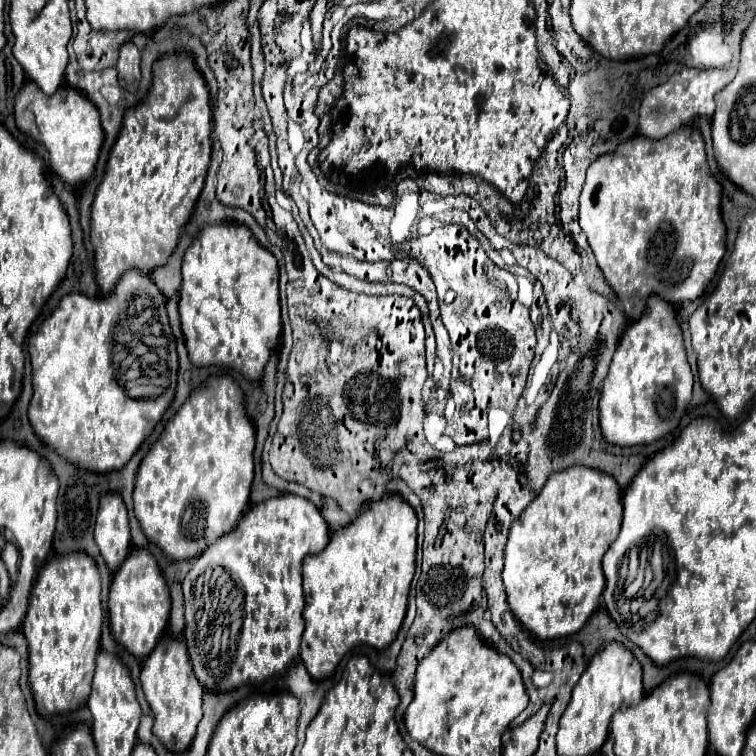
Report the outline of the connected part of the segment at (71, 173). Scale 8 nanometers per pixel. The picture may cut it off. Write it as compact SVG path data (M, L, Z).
M27 82L15 100L15 122L21 132L33 136L49 150L51 170L67 186L75 188L91 178L103 144L103 128L97 108L81 92L61 86L53 96L45 96L35 82Z

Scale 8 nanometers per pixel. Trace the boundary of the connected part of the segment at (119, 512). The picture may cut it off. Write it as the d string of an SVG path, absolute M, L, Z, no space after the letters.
M115 492L101 498L95 520L95 542L109 572L117 572L131 550L131 534L125 502Z

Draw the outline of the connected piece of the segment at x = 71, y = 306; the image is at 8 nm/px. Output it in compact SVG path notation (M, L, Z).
M133 270L121 276L121 284L117 284L117 292L113 292L113 296L109 298L89 298L79 292L71 292L63 296L59 306L53 310L53 314L45 318L39 330L29 338L27 350L29 350L31 366L33 366L33 396L29 402L29 422L33 426L33 432L67 462L79 468L85 468L89 472L113 472L113 470L123 468L131 460L131 456L137 452L141 442L151 434L151 430L161 420L165 410L169 408L175 396L175 386L177 386L177 350L175 350L175 338L169 326L169 320L167 320L165 304L167 304L167 298L159 292L153 280L147 274Z

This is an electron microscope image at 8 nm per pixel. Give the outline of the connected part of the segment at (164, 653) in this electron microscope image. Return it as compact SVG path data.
M165 636L159 642L159 646L143 662L141 684L153 712L153 734L171 752L185 752L185 748L189 748L195 738L199 720L203 718L205 688L201 688L199 680L193 676L189 654L185 652L185 642L181 638Z

